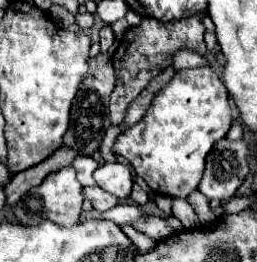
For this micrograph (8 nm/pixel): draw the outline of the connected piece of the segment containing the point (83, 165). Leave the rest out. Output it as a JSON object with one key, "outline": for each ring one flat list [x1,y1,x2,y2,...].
{"outline":[[79,156,73,160,73,168,77,172,77,180,81,182,81,186,95,186,95,180,93,180,93,172,99,164,89,158,89,156]]}

